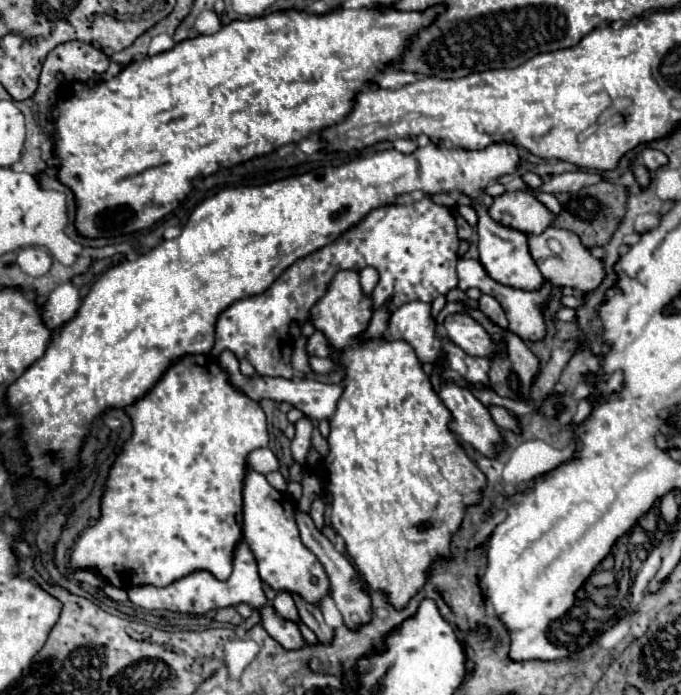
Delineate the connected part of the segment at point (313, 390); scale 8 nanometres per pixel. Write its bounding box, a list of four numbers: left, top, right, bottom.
[219,351,343,421]

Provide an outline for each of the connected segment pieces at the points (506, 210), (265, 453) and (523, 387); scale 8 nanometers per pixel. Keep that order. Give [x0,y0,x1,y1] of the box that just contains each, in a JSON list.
[[489,191,555,233],[247,449,279,475],[437,303,539,401]]

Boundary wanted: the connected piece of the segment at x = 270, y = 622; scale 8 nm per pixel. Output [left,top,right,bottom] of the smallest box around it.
[261,605,307,651]

